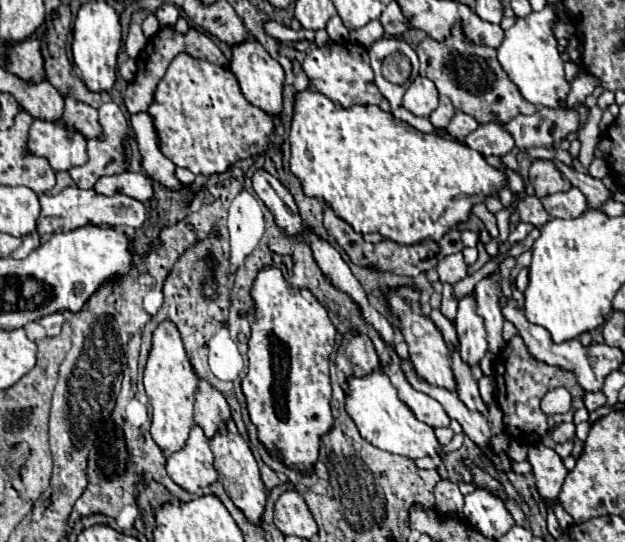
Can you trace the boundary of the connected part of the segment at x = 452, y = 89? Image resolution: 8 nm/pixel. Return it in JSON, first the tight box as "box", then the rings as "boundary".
{"box":[416,23,536,125],"boundary":[[[462,23],[452,25],[450,35],[442,41],[426,37],[422,43],[418,43],[416,53],[420,57],[420,75],[424,75],[426,79],[432,79],[440,95],[450,97],[452,105],[458,111],[472,115],[478,123],[494,121],[494,123],[506,125],[516,115],[536,113],[536,105],[528,103],[520,95],[520,89],[508,79],[508,75],[504,75],[504,69],[496,59],[496,49],[488,45],[472,43],[464,33]]]}

